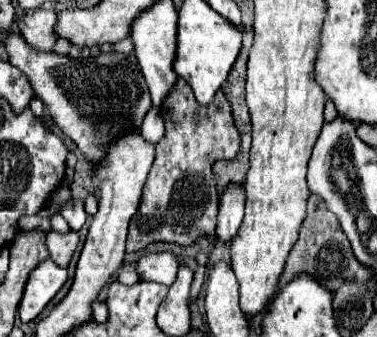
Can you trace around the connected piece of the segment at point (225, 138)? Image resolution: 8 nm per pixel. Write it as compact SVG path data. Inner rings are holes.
M178 79L164 99L164 105L166 133L162 141L156 143L156 159L144 183L140 207L130 221L126 241L128 253L160 241L186 247L198 239L214 235L220 197L212 179L212 167L214 161L236 155L240 147L240 133L236 131L230 103L222 91L216 93L210 105L200 105L184 79ZM202 183L207 185L208 195L202 195Z

